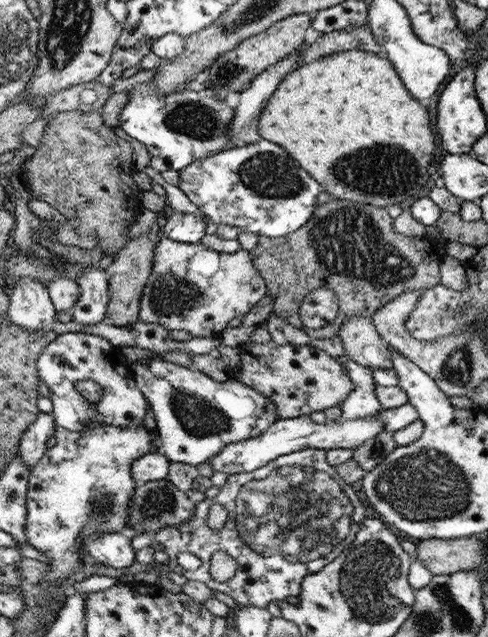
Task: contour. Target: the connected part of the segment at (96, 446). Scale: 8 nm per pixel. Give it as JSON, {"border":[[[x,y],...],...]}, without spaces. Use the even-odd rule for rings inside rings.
{"border":[[[82,379],[75,383],[75,389],[81,393],[91,404],[92,412],[96,415],[94,423],[91,423],[85,431],[75,432],[57,426],[55,445],[47,449],[47,453],[40,462],[30,471],[29,483],[26,493],[27,517],[25,522],[26,541],[35,549],[44,553],[50,565],[50,572],[42,577],[39,583],[58,583],[65,581],[77,567],[85,565],[81,562],[83,553],[88,553],[84,539],[93,534],[117,533],[132,536],[128,527],[128,509],[134,487],[139,483],[135,480],[132,471],[132,463],[137,458],[151,453],[151,442],[156,445],[161,441],[161,433],[157,429],[148,431],[142,423],[135,428],[119,428],[110,423],[100,423],[98,414],[94,411],[96,403],[103,396],[102,387],[91,381]]]}

